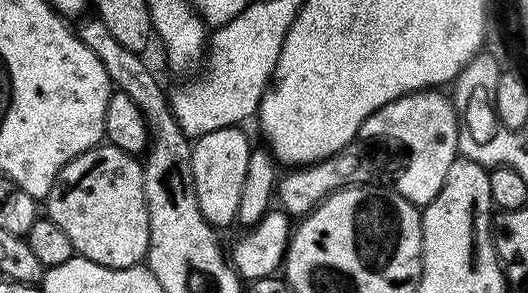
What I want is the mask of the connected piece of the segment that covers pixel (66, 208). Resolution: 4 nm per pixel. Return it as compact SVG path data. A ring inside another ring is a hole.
M103 143L76 155L58 172L52 183L52 191L44 199L45 216L68 234L77 256L92 259L92 263L100 263L109 269L127 269L146 261L146 253L149 251L149 217L144 195L143 166L135 154Z

